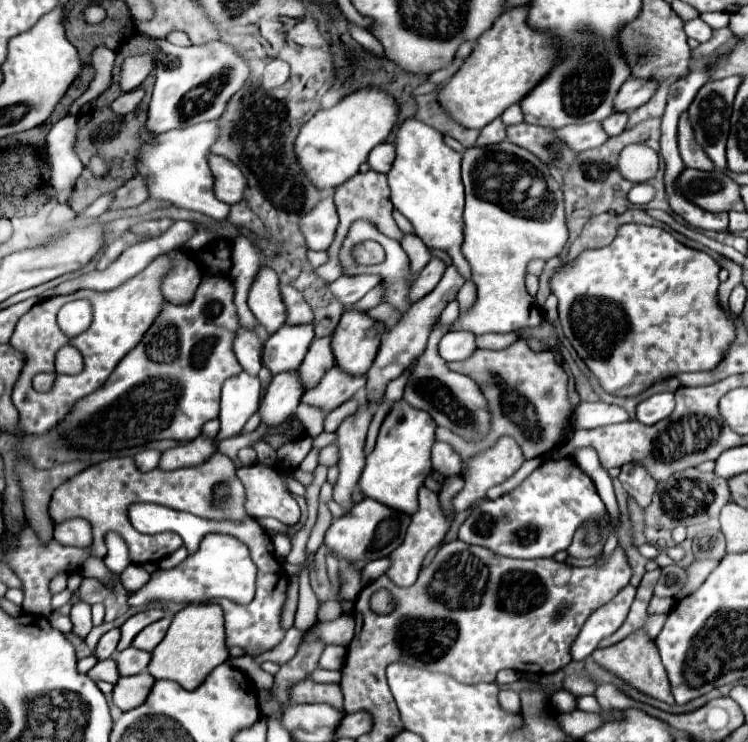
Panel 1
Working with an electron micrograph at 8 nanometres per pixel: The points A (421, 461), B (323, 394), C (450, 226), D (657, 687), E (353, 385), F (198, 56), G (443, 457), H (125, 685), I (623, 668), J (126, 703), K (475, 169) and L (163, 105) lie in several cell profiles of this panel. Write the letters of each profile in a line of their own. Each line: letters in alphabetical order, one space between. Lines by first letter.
A
B E
C
D I
F L
G
H J
K

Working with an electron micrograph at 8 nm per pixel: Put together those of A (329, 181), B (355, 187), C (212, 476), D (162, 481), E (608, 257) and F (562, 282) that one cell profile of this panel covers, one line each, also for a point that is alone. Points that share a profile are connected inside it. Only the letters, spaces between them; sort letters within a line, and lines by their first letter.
A
B
C D
E F

